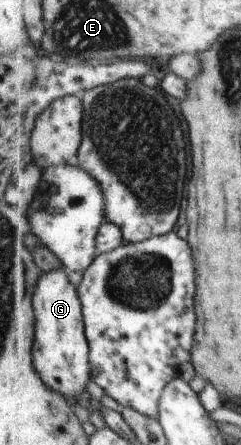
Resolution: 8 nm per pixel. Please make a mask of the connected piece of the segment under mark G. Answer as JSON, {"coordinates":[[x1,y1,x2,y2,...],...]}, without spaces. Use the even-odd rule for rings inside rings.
{"coordinates":[[67,270,41,274,37,293,34,294,37,316,36,345,33,347,34,369,42,381,65,397,78,395,90,381,90,345,86,337,85,315,81,296,68,279]]}

